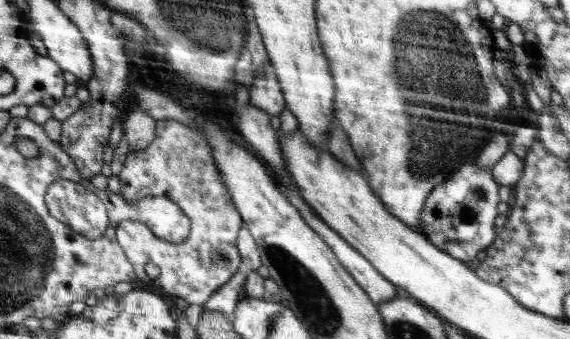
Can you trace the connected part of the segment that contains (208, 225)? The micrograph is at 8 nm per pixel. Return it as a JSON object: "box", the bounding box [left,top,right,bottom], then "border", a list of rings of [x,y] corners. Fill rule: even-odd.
{"box":[117,120,243,306],"border":[[[157,120],[154,140],[145,149],[126,155],[118,177],[123,197],[131,204],[145,196],[164,196],[190,218],[190,234],[181,243],[159,238],[139,221],[119,223],[117,240],[133,264],[137,278],[175,298],[202,306],[237,274],[242,262],[236,239],[243,221],[229,188],[223,183],[211,146],[198,131],[177,120]],[[151,262],[161,271],[155,279],[145,273],[145,265]]]}

